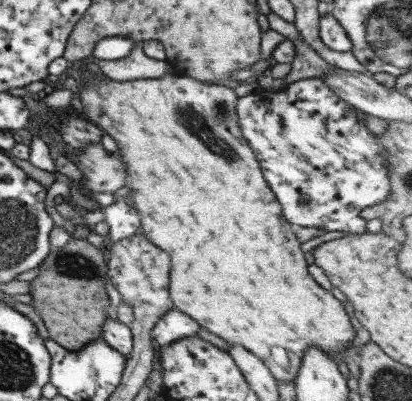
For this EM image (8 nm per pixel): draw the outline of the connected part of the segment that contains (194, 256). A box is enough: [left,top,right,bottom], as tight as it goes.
[79,62,357,381]

